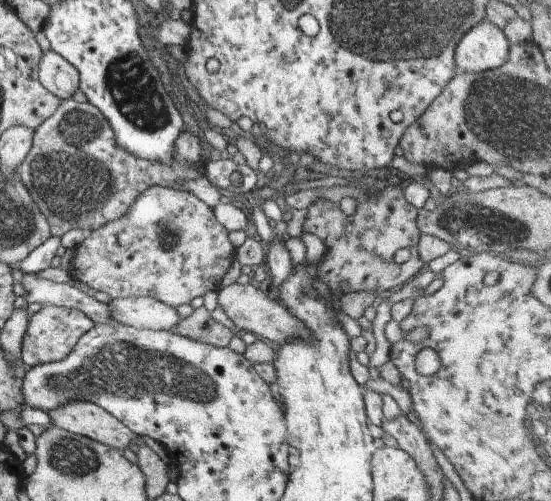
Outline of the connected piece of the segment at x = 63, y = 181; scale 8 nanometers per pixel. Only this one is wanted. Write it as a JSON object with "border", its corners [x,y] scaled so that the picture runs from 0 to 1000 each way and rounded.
{"border":[[[127,196],[111,200],[105,218],[60,261],[53,303],[31,333],[29,345],[51,391],[85,441],[93,471],[109,477],[120,463],[132,457],[143,457],[151,469],[162,469],[172,455],[214,439],[230,425],[243,397],[274,371],[314,375],[327,383],[339,381],[332,375],[332,361],[368,349],[370,319],[361,281],[363,269],[348,269],[343,261],[330,257],[318,275],[314,313],[305,327],[261,319],[240,311],[209,285],[201,251],[172,212],[165,212],[160,204],[140,206]]]}

